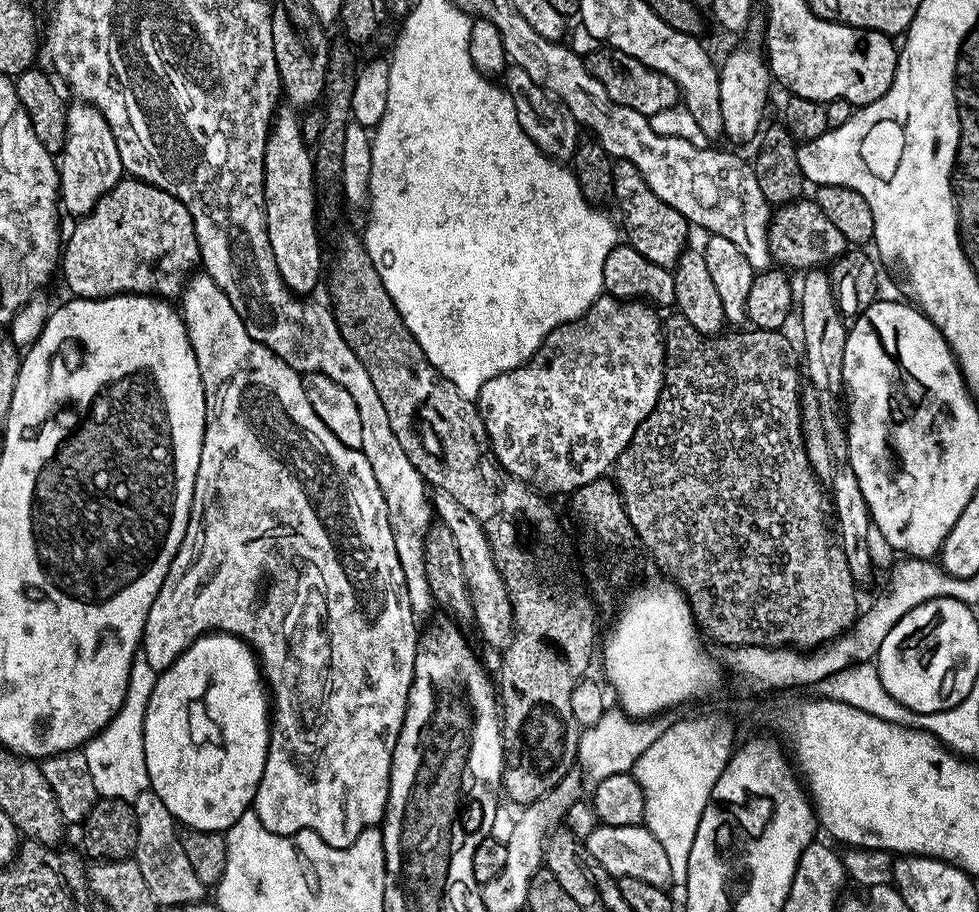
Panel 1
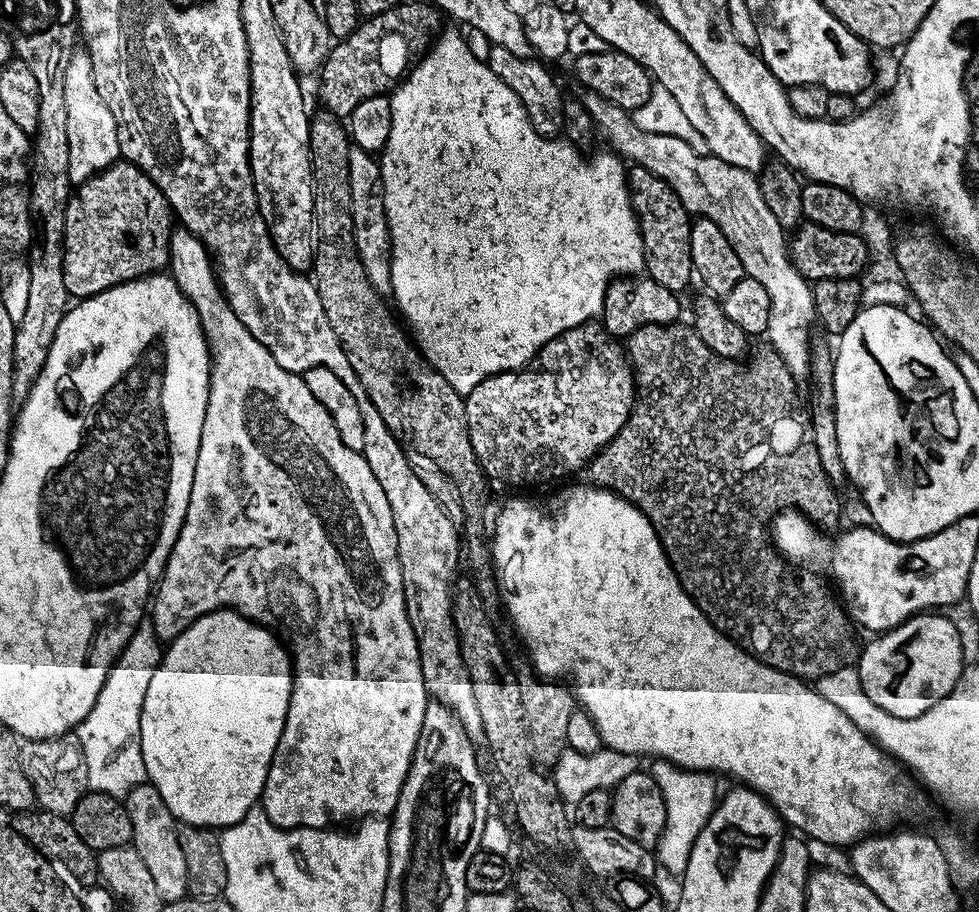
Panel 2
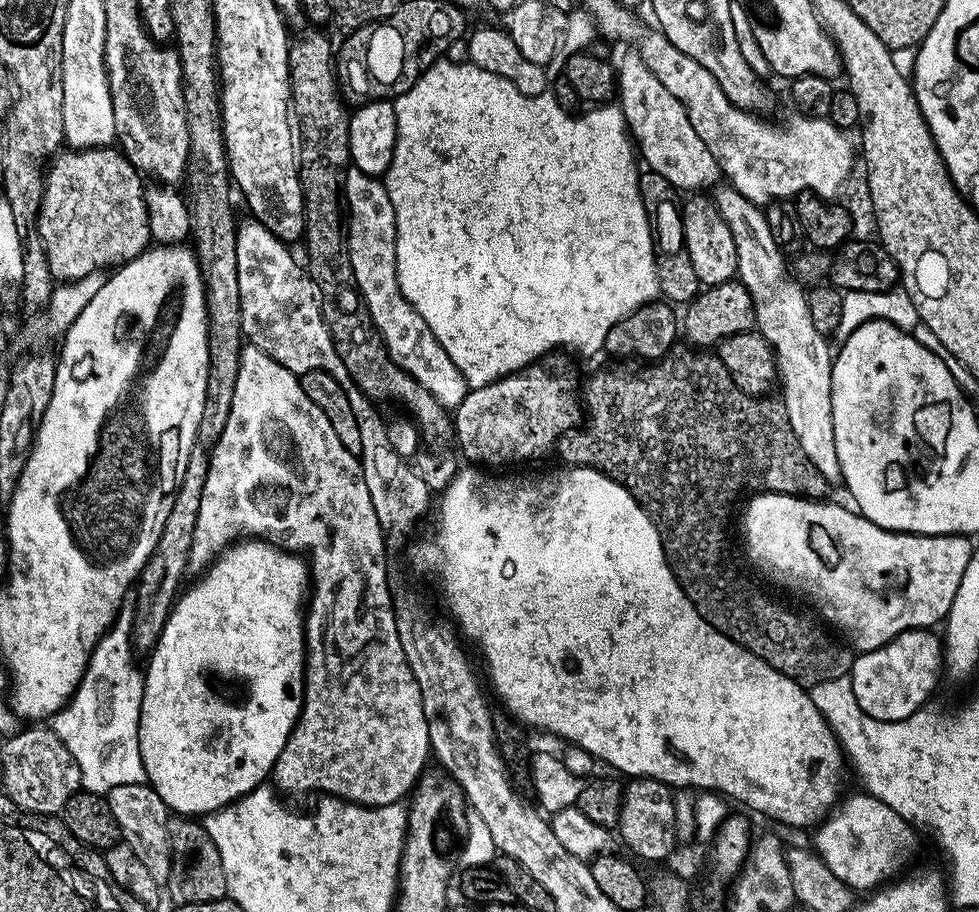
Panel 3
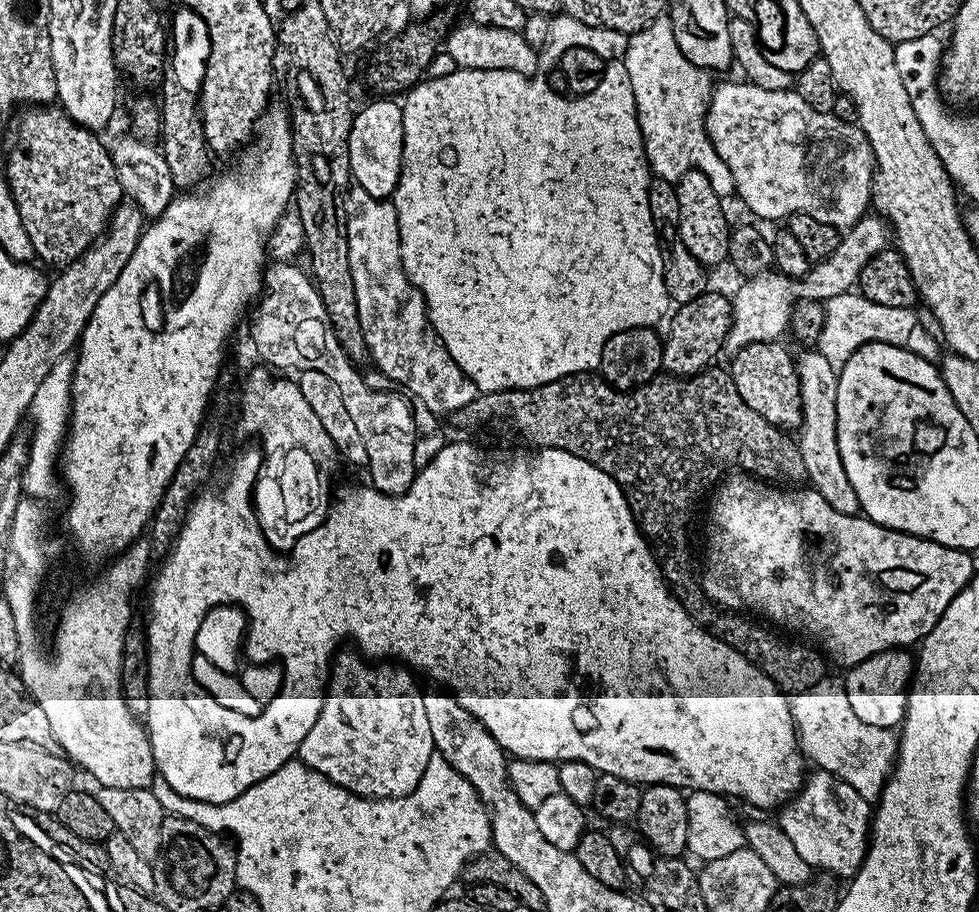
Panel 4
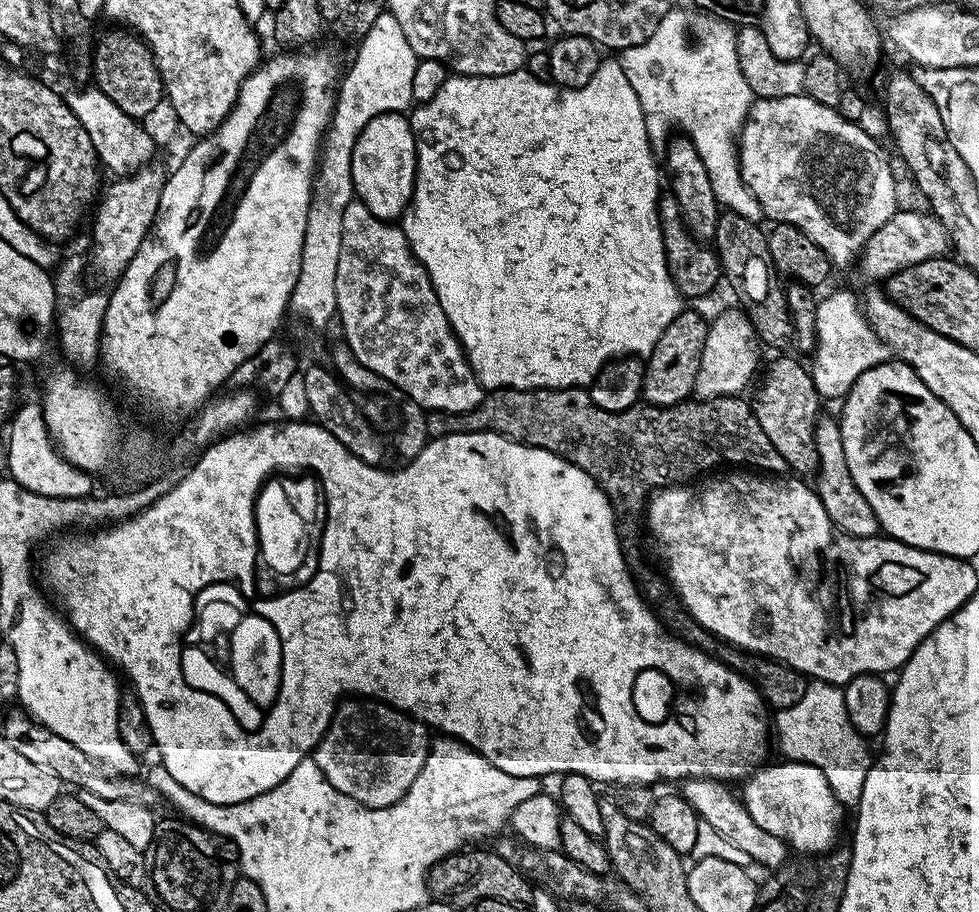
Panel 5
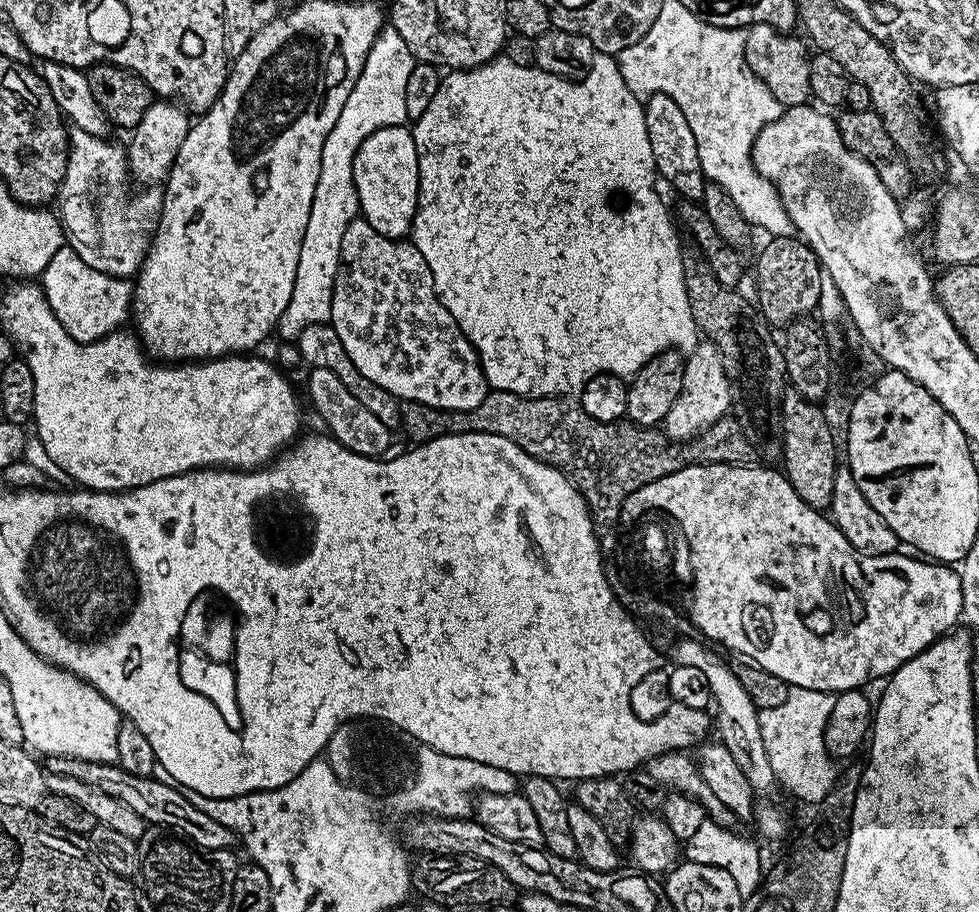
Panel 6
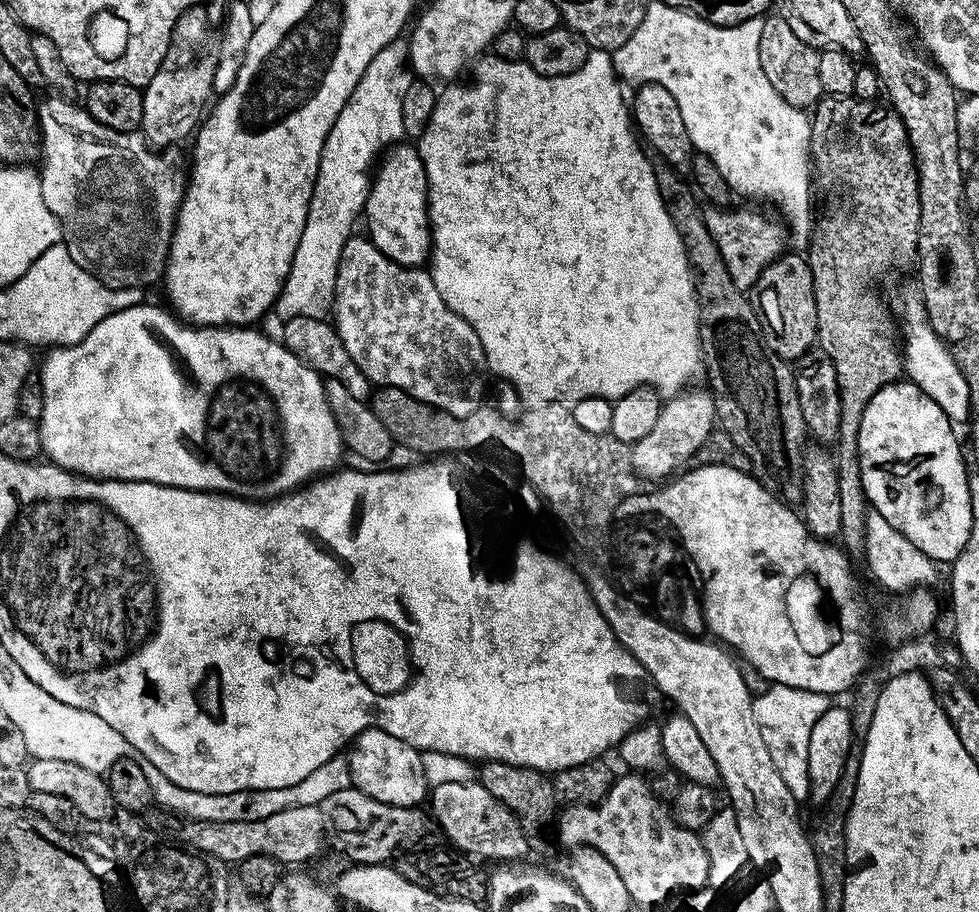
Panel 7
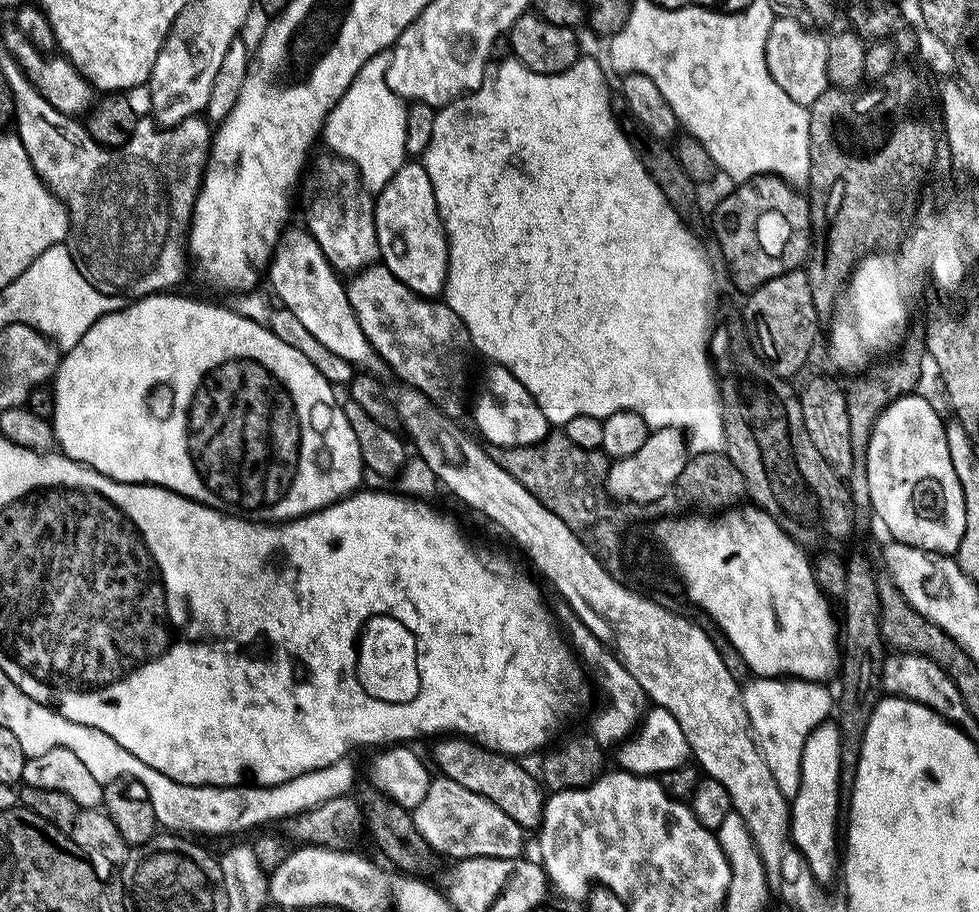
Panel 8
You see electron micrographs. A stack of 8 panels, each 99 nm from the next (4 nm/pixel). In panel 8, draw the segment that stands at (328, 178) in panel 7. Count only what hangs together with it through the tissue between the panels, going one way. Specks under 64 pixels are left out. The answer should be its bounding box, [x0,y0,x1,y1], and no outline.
[322,51,406,194]

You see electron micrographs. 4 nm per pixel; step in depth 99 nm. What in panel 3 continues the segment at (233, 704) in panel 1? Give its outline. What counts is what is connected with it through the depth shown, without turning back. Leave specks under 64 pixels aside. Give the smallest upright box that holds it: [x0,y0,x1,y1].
[138,538,310,818]

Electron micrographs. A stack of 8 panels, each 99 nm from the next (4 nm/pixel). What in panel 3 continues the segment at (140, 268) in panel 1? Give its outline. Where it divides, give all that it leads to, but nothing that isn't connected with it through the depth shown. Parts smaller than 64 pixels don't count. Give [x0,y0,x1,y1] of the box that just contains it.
[36,147,153,282]

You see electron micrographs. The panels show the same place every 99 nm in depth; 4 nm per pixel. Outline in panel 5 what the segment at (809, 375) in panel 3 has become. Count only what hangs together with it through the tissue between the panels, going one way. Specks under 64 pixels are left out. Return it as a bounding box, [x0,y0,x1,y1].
[814,418,881,536]

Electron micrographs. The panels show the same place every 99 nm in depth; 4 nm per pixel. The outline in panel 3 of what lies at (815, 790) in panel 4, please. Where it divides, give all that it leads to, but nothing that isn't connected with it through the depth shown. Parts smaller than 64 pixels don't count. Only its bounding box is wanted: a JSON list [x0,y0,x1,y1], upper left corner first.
[812,792,918,892]

